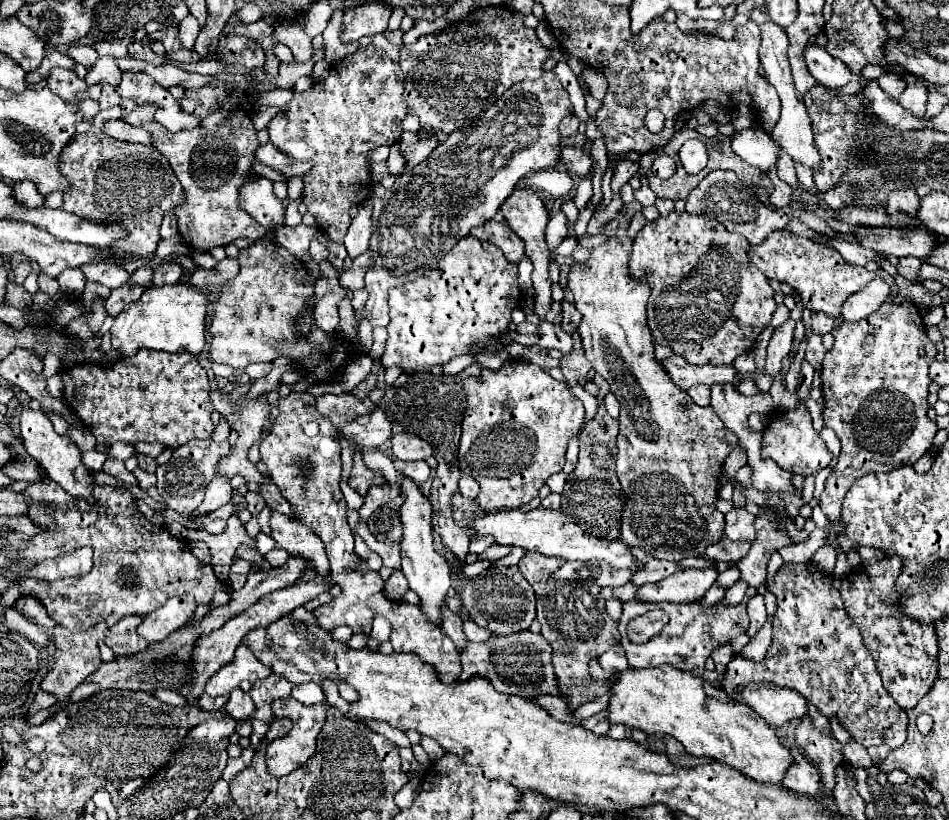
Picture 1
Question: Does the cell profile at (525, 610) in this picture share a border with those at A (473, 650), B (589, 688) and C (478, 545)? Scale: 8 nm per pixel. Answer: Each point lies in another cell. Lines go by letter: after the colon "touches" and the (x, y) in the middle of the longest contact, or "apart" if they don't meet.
A: touches (510, 633)
B: touches (532, 588)
C: apart

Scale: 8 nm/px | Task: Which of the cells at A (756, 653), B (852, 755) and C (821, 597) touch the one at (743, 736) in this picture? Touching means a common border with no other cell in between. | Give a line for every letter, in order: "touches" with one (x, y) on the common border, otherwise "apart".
A: apart
B: apart
C: touches (724, 690)

